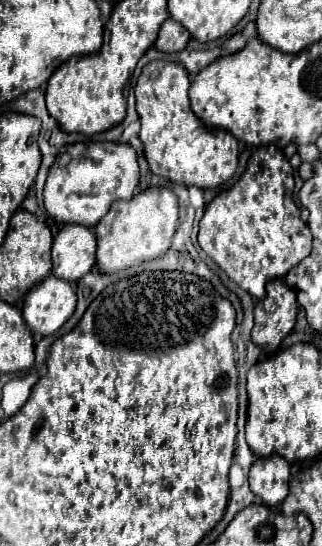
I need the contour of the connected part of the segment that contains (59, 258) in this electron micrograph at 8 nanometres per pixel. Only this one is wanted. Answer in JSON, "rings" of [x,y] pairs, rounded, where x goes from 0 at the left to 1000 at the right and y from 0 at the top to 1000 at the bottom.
{"rings":[[[208,410],[165,443],[165,505],[245,516],[295,484],[295,429],[276,418]]]}

